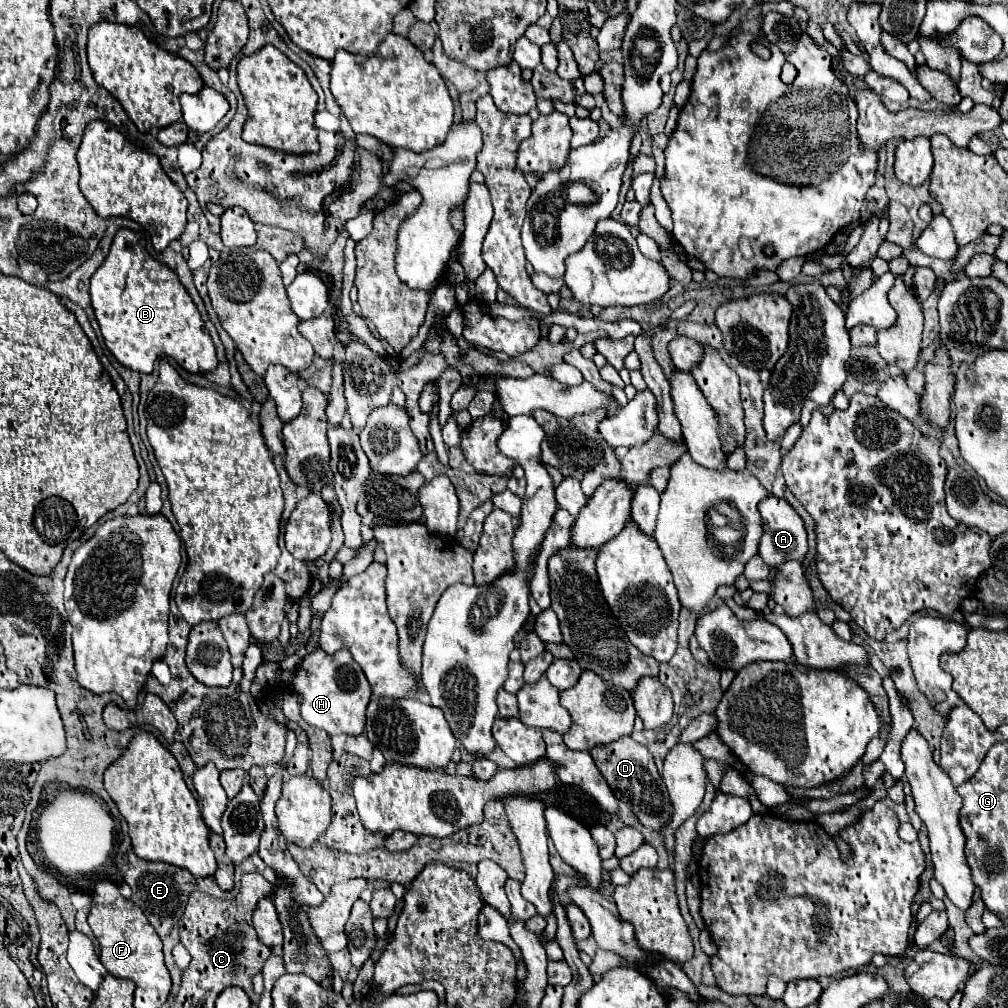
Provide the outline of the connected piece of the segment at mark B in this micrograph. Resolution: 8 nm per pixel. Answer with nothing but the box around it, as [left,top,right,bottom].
[89,228,217,374]

